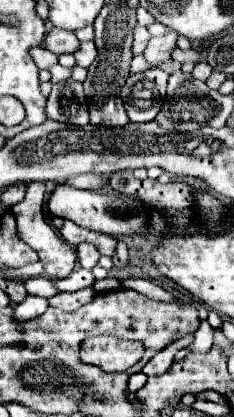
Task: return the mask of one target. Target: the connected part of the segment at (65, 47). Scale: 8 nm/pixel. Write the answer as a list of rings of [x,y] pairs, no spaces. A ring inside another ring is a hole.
[[[52,27],[46,35],[44,35],[44,41],[42,45],[52,51],[54,55],[62,55],[62,53],[74,53],[78,49],[78,39],[72,31],[66,31],[66,29],[58,29],[58,27]]]

